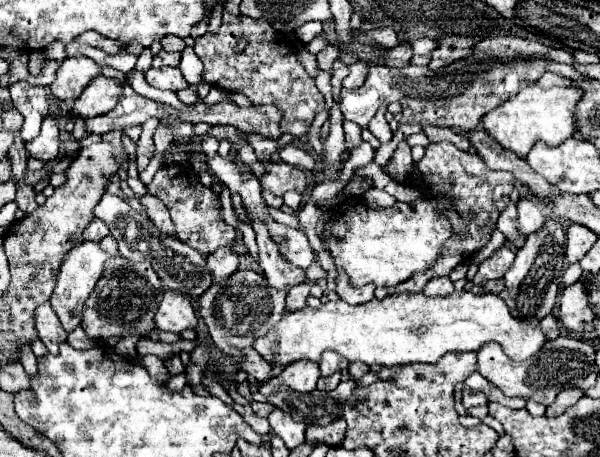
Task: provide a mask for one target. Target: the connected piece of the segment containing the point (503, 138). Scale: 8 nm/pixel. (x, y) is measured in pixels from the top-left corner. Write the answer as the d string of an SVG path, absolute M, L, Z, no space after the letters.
M528 86L520 94L512 96L492 112L488 112L482 118L482 126L486 132L490 132L496 142L516 152L520 158L524 158L530 148L544 140L548 146L558 146L566 138L576 134L576 104L582 98L582 90L568 86L568 88L540 88L540 86Z

